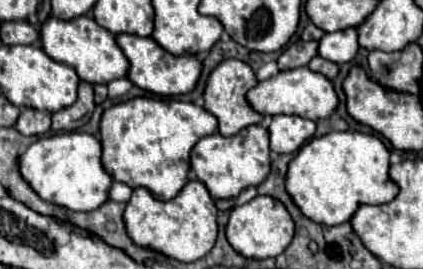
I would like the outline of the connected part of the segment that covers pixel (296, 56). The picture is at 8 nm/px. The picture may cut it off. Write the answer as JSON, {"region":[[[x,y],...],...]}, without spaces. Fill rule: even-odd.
{"region":[[[297,42],[291,44],[279,58],[277,58],[277,66],[279,70],[291,70],[291,68],[301,68],[307,66],[309,60],[317,56],[317,42]]]}

